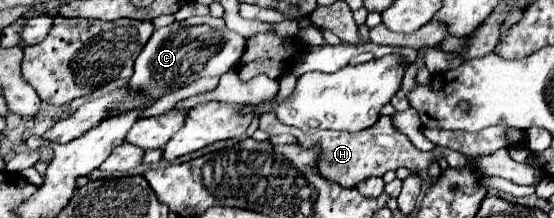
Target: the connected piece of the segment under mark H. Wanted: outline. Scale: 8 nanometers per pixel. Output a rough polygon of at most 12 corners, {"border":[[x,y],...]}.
{"border":[[382,115],[372,127],[296,133],[320,149],[316,171],[342,187],[444,157],[470,165],[448,147],[418,151]]}

